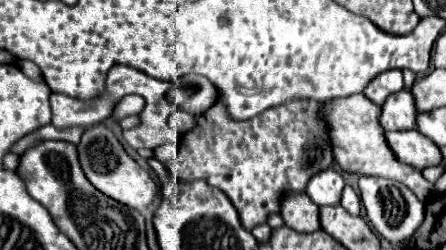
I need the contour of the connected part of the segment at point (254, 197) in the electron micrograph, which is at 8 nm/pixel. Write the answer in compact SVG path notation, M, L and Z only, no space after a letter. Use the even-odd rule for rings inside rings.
M218 101L214 103L206 113L198 117L198 123L192 131L188 131L182 137L180 147L180 179L190 183L204 179L208 185L222 189L234 207L240 213L242 225L246 229L252 229L256 223L264 223L270 213L280 213L280 197L284 191L298 191L304 193L304 187L316 171L324 171L332 167L332 149L328 143L328 131L326 125L318 119L322 103L284 103L280 107L270 107L264 111L264 115L258 115L256 119L250 119L246 123L232 121L226 115L224 105Z

